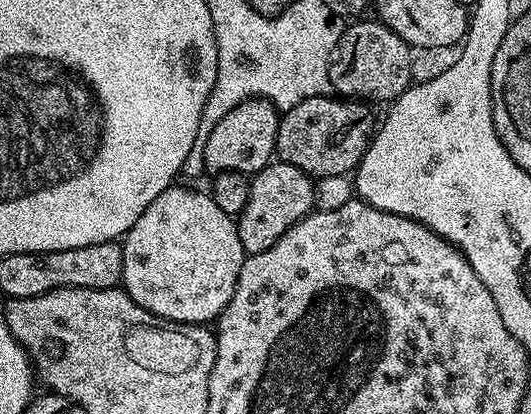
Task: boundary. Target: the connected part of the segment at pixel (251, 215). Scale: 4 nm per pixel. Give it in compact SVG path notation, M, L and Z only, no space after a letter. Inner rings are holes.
M271 162L250 179L251 194L247 194L247 206L243 206L241 215L235 220L239 242L243 242L246 254L259 254L275 246L295 222L314 211L313 184L307 173L284 162Z

